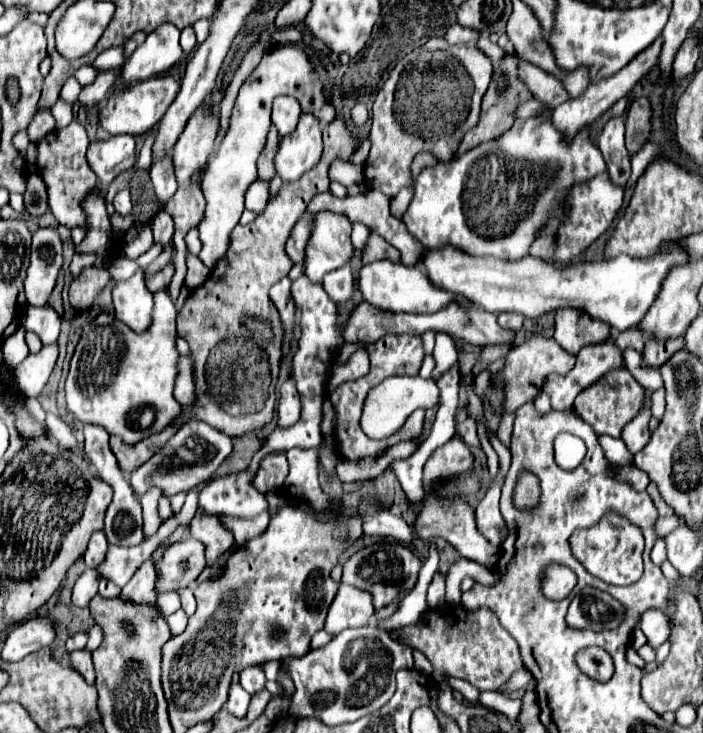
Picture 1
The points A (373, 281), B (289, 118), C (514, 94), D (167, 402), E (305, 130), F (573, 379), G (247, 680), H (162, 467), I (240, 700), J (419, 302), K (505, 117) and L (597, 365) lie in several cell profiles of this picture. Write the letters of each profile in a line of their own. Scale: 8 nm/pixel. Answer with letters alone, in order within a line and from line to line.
A J
B
C K
D
E
F L
G
H
I

